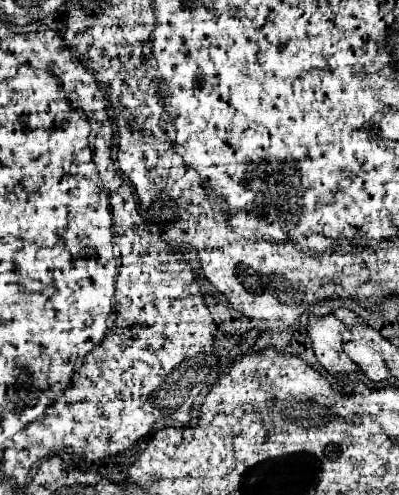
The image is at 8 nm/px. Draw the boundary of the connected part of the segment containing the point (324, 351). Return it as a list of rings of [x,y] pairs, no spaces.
[[[309,316],[307,334],[319,364],[333,376],[359,370],[359,366],[343,352],[343,344],[351,338],[351,330],[333,316]]]

